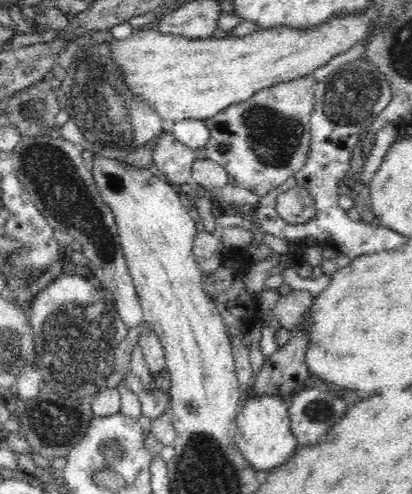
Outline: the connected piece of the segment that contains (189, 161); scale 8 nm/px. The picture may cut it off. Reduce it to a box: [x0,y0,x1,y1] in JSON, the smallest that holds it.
[153,131,197,192]

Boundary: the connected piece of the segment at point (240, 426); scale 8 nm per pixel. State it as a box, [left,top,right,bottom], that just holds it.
[236,395,297,471]

